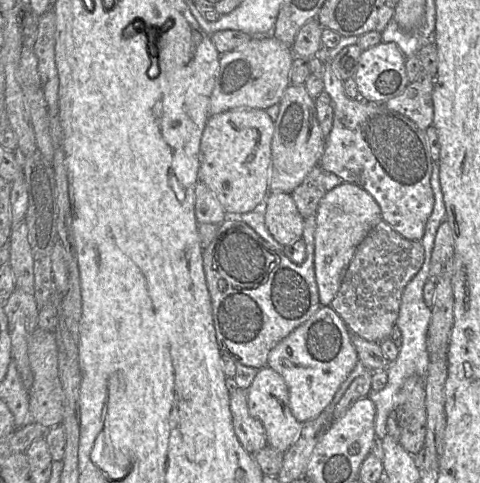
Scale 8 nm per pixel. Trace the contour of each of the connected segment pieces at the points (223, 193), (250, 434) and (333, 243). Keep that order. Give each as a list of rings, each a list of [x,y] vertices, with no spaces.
[[[237,108],[209,116],[200,145],[199,179],[215,194],[228,214],[243,214],[254,210],[269,192],[274,121],[266,110]]]
[[[238,387],[229,394],[229,400],[234,431],[243,448],[249,454],[254,454],[267,446],[265,429],[249,413],[246,390]]]
[[[342,182],[327,191],[316,211],[314,273],[321,306],[329,306],[336,296],[357,247],[382,220],[375,199],[362,187]]]

